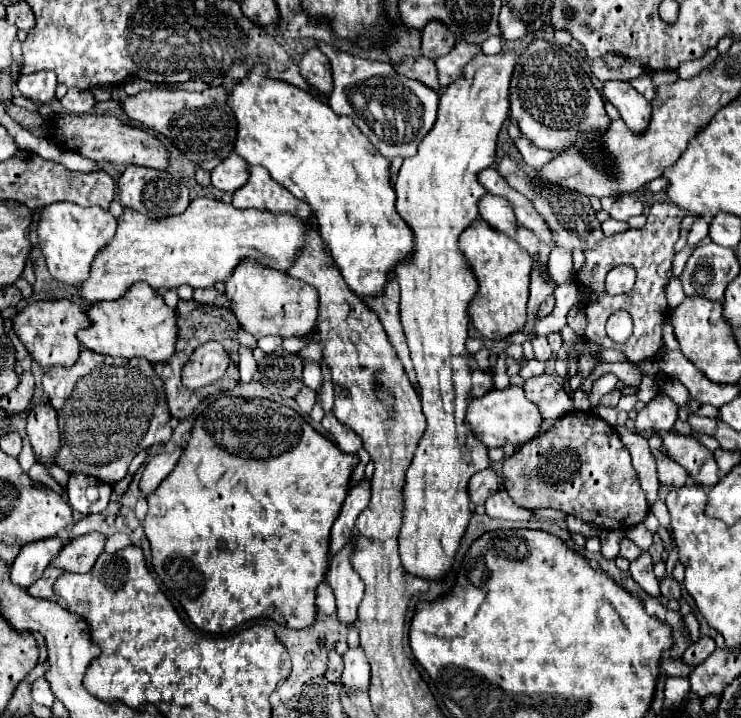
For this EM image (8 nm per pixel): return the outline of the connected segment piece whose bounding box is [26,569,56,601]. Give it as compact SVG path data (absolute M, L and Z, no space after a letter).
M46 569L44 575L40 577L40 581L36 581L34 585L30 585L26 591L28 591L28 595L32 595L32 597L40 597L40 599L56 601L54 591L52 591L52 585L54 585L54 579L48 579L48 569Z

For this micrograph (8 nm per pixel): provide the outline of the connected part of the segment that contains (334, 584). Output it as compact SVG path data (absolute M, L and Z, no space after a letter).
M348 541L340 553L332 557L330 571L326 575L326 581L334 589L336 605L338 605L338 619L342 625L354 625L356 621L356 609L364 595L364 583L356 575L354 567L350 565L352 551L356 549L354 541Z

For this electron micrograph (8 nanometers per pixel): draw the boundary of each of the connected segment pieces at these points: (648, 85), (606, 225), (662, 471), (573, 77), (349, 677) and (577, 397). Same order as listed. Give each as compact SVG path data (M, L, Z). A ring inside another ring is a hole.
M640 75L640 77L636 77L636 79L632 79L630 81L632 83L632 87L640 93L640 95L644 95L648 101L654 97L654 85L652 85L652 81L650 81L650 77L646 77L646 75Z
M606 219L602 223L602 231L604 231L604 235L622 233L622 231L628 231L628 223L626 221L616 221L616 219Z
M660 457L656 459L656 465L658 465L658 479L662 483L676 483L676 487L682 487L688 479L688 471L678 465L676 461L672 461L670 457Z
M534 39L514 67L510 83L510 113L522 135L526 135L536 147L564 151L578 143L580 151L594 161L600 151L598 143L590 141L590 135L598 137L598 133L606 131L610 125L604 111L604 99L594 89L580 59L564 47L544 39Z
M360 645L348 647L348 651L342 657L344 657L342 683L354 691L366 691L370 685L370 665L364 655L364 649Z
M581 389L576 390L571 398L576 411L590 411L589 395Z

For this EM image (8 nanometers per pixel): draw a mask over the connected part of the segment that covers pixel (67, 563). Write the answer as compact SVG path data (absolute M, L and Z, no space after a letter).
M86 533L62 547L58 553L58 559L54 559L50 565L60 567L70 573L88 573L96 561L96 557L102 553L106 543L106 537L102 533Z

